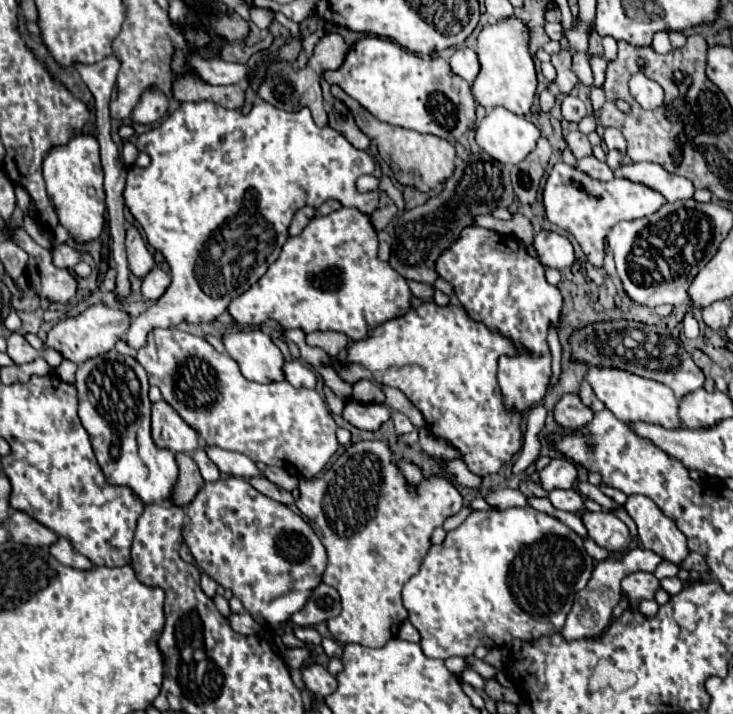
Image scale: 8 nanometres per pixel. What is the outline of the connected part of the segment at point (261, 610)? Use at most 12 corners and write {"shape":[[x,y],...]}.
{"shape":[[246,479],[204,483],[184,541],[278,627],[322,583],[310,523]]}

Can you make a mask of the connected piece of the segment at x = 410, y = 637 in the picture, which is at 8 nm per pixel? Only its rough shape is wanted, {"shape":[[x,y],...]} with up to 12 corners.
{"shape":[[410,621],[402,623],[398,637],[420,641],[420,633]]}

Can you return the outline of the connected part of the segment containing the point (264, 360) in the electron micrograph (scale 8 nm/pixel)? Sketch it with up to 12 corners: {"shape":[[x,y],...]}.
{"shape":[[260,329],[224,345],[246,379],[284,381],[282,351]]}

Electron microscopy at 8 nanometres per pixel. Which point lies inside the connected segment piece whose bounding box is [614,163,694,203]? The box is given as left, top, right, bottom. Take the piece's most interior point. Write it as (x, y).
(673, 187)

